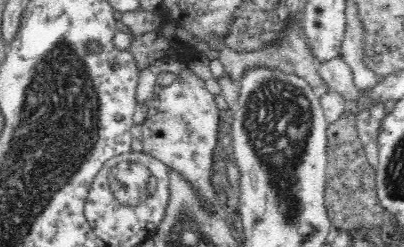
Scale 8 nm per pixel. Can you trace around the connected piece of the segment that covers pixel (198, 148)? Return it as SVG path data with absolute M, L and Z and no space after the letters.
M190 70L180 72L170 86L160 88L156 92L154 106L158 114L148 116L146 124L142 126L140 144L142 152L162 160L168 168L184 174L202 194L208 208L220 210L220 206L214 204L216 190L212 184L214 150L218 146L218 130L220 130L220 110L214 100L216 98L206 90L202 78L198 78Z

